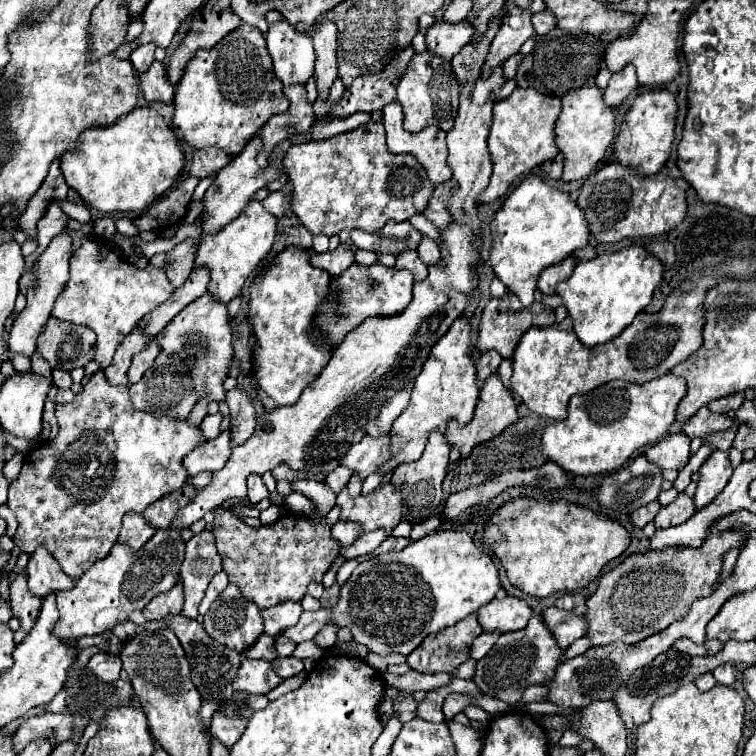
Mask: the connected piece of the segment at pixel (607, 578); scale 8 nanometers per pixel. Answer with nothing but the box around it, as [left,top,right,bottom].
[587,529,747,645]

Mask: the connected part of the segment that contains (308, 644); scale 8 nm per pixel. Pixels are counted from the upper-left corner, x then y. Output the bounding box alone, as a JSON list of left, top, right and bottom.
[293,641,325,661]

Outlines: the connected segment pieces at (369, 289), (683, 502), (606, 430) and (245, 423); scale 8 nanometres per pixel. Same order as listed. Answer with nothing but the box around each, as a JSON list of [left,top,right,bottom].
[[315,263,413,345],[655,493,695,529],[541,375,685,477],[227,387,255,445]]

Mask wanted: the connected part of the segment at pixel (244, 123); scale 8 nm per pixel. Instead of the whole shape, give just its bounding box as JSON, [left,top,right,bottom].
[173,25,289,157]

